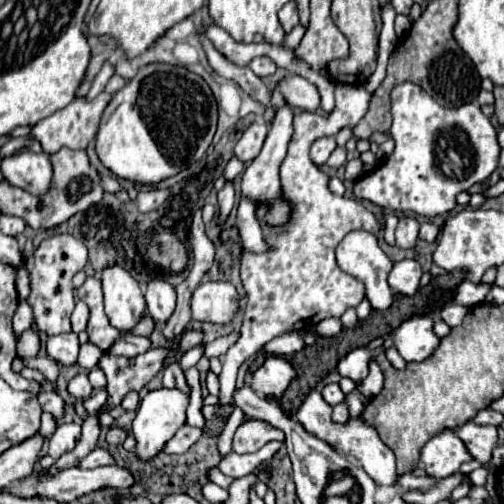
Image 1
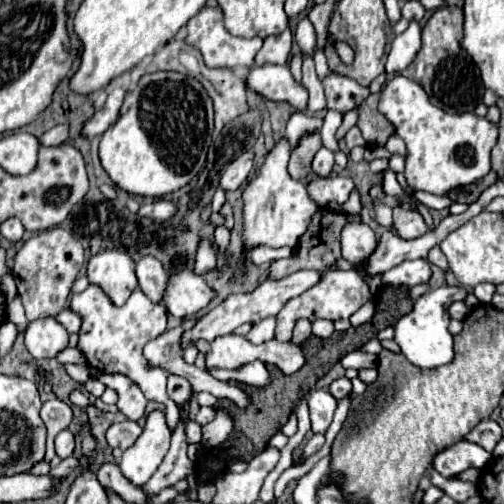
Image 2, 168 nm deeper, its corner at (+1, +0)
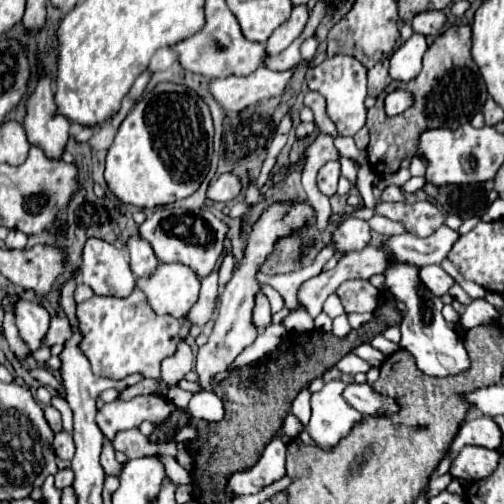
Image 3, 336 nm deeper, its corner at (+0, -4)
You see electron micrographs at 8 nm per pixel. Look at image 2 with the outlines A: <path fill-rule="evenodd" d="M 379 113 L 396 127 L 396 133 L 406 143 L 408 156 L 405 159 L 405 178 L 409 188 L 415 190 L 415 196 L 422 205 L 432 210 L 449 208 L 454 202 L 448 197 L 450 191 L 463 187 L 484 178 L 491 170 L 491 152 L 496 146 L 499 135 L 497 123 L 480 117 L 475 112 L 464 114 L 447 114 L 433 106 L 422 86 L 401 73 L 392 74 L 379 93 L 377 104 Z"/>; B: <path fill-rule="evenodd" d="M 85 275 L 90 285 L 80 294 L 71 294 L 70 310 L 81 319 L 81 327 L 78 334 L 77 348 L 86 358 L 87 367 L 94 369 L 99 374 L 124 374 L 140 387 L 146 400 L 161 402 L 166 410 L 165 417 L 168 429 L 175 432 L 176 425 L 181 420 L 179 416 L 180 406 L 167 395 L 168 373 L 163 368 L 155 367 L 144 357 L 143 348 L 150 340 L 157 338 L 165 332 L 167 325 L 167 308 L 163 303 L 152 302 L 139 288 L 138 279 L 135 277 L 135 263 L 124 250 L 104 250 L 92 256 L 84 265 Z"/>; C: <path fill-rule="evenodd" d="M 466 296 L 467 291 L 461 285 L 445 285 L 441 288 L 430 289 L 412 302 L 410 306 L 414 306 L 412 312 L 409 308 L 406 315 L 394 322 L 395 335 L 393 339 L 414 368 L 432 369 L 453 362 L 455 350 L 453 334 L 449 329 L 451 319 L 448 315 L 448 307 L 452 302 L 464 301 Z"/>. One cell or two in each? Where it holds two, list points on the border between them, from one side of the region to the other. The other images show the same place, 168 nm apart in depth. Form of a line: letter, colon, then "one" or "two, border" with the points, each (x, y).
A: two, border (415, 191), (420, 189), (436, 195), (446, 195)
B: two, border (90, 285), (97, 285), (116, 305), (121, 305), (126, 301), (131, 292), (138, 287)
C: one

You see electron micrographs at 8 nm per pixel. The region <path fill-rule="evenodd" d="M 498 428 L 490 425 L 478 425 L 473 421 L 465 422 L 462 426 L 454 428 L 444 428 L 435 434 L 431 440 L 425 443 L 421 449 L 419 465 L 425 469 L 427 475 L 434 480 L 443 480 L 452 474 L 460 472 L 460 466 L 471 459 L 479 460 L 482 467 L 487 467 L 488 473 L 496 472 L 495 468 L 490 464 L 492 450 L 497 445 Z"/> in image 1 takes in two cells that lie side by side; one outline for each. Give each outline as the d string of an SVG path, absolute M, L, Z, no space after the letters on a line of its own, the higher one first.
M473 421L465 422L456 429L457 436L464 442L468 454L472 459L479 460L482 467L487 467L488 473L496 472L490 464L490 458L498 442L497 431L498 428L495 426L478 425Z
M444 428L425 443L419 465L434 480L443 480L460 472L460 466L471 459L456 429Z

